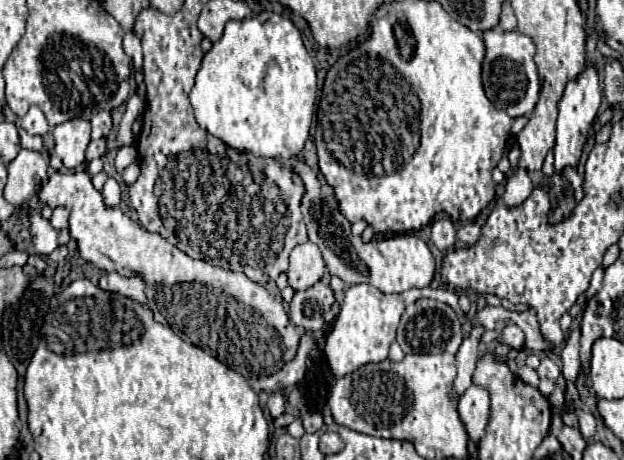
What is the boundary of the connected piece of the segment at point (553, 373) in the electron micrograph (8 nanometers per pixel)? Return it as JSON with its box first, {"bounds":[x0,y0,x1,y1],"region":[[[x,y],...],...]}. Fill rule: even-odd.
{"bounds":[536,357,560,381],"region":[[[542,357],[542,361],[540,361],[540,367],[536,369],[538,371],[538,375],[540,375],[540,379],[550,379],[550,381],[556,381],[558,377],[560,377],[560,367],[550,359],[550,357]]]}

